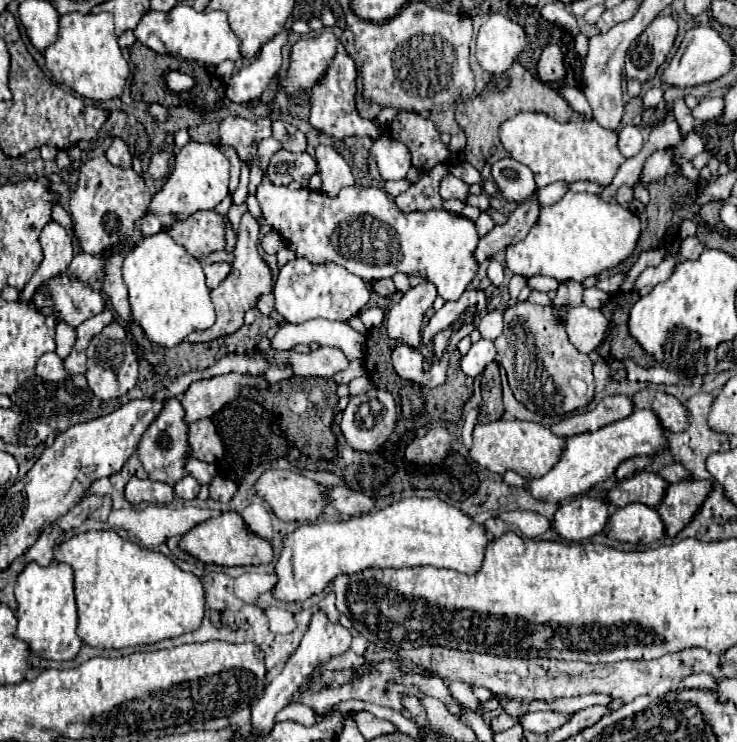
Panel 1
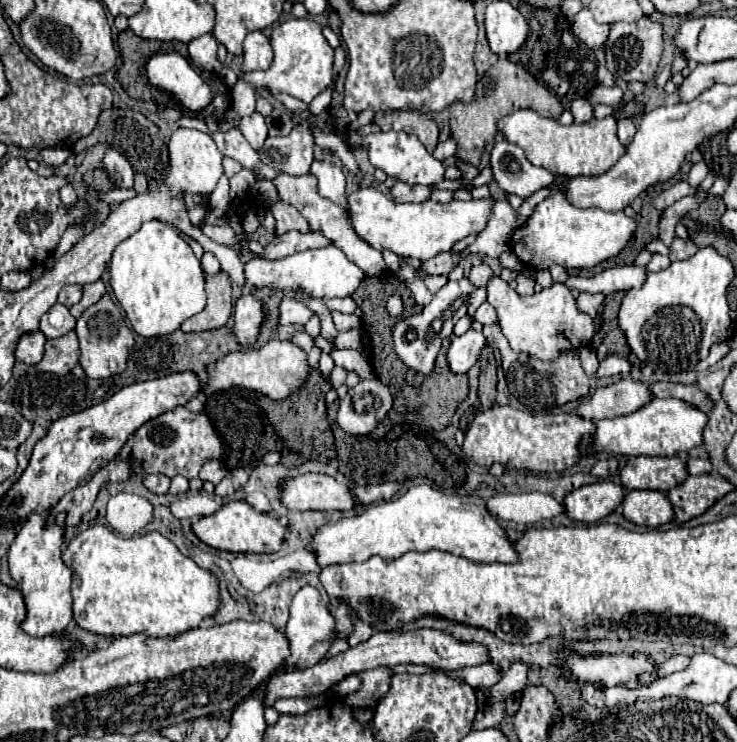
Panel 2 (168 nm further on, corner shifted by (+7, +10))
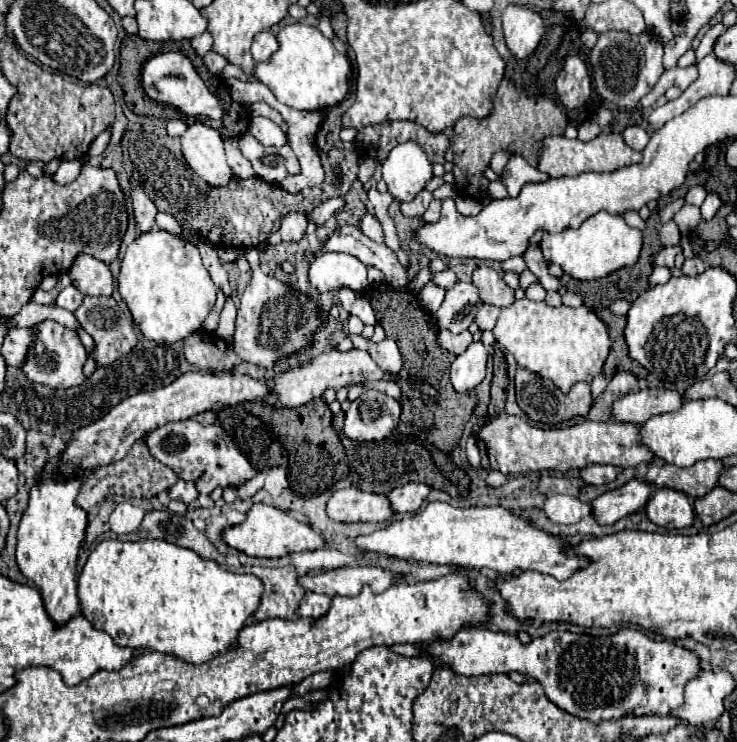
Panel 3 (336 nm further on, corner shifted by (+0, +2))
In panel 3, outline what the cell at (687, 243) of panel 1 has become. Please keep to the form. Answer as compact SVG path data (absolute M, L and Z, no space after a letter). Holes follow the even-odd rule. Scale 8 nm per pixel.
M694 255L692 259L686 259L684 261L684 267L682 267L682 273L684 275L698 275L698 273L702 273L706 269L706 265L704 265L704 261L698 257L698 255Z

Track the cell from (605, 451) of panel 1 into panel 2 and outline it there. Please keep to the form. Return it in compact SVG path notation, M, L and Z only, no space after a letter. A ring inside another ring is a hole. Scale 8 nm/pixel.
M653 397L651 403L637 409L631 415L621 415L613 419L597 421L597 435L595 445L589 449L583 447L583 453L613 453L613 455L659 455L659 457L673 457L681 453L689 453L691 449L699 447L703 441L703 429L707 425L707 415L689 405L681 399L657 399Z

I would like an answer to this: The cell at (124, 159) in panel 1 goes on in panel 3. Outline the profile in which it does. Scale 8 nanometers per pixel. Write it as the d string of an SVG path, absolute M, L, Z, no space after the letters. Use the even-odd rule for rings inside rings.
M132 181L132 209L134 209L134 219L136 219L136 229L138 233L146 233L154 229L154 215L156 215L156 205L152 199L140 189L138 181Z

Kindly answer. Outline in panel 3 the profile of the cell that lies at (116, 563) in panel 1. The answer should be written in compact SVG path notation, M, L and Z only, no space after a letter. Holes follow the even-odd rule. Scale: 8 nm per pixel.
M106 539L86 559L78 577L78 599L82 615L94 629L108 633L116 645L130 649L152 649L186 663L204 663L216 653L236 647L236 633L256 611L262 595L262 583L254 575L240 575L222 569L218 563L172 545L164 539L116 541Z

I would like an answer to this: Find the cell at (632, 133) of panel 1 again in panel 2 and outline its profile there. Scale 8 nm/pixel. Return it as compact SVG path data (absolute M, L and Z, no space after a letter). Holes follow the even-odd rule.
M619 119L617 127L619 127L619 141L623 145L629 145L631 139L633 139L633 135L635 135L635 131L637 131L635 125L633 125L633 121L631 119Z

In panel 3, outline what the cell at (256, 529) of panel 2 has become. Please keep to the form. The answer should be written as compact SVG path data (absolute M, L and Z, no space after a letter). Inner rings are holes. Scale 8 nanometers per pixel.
M264 503L252 505L242 523L222 531L222 539L232 549L242 551L250 557L270 557L270 559L286 557L286 555L300 553L300 551L314 551L314 549L324 547L322 535L318 531L314 531L310 525L296 521L290 515L286 515L284 511L270 507L270 505L264 505Z

